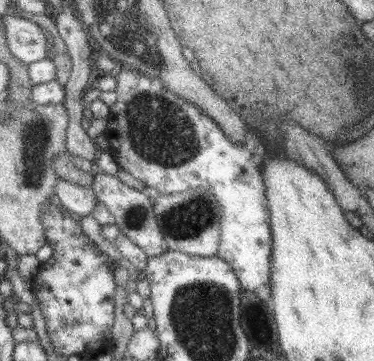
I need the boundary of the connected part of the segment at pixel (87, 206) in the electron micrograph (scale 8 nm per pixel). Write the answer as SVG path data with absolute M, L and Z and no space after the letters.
M59 178L55 194L60 203L77 218L89 215L97 204L97 197L90 186L80 186Z

